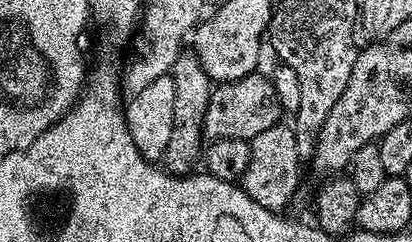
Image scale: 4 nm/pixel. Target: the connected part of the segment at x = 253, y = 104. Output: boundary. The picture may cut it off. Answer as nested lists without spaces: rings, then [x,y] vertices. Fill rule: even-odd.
[[[261,72],[249,73],[244,79],[236,79],[227,85],[218,85],[210,94],[208,115],[204,115],[204,134],[210,141],[218,139],[244,139],[253,141],[260,131],[279,124],[284,110],[278,101],[273,80],[261,77]]]

